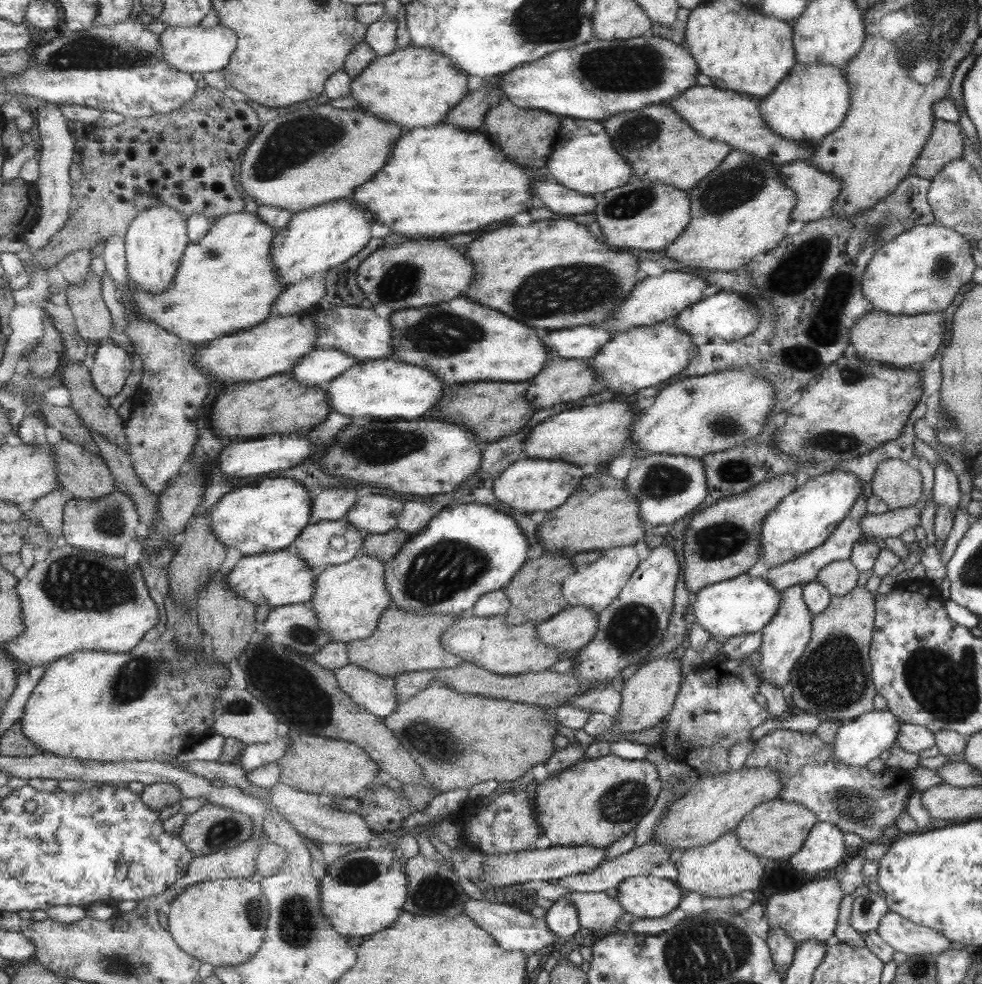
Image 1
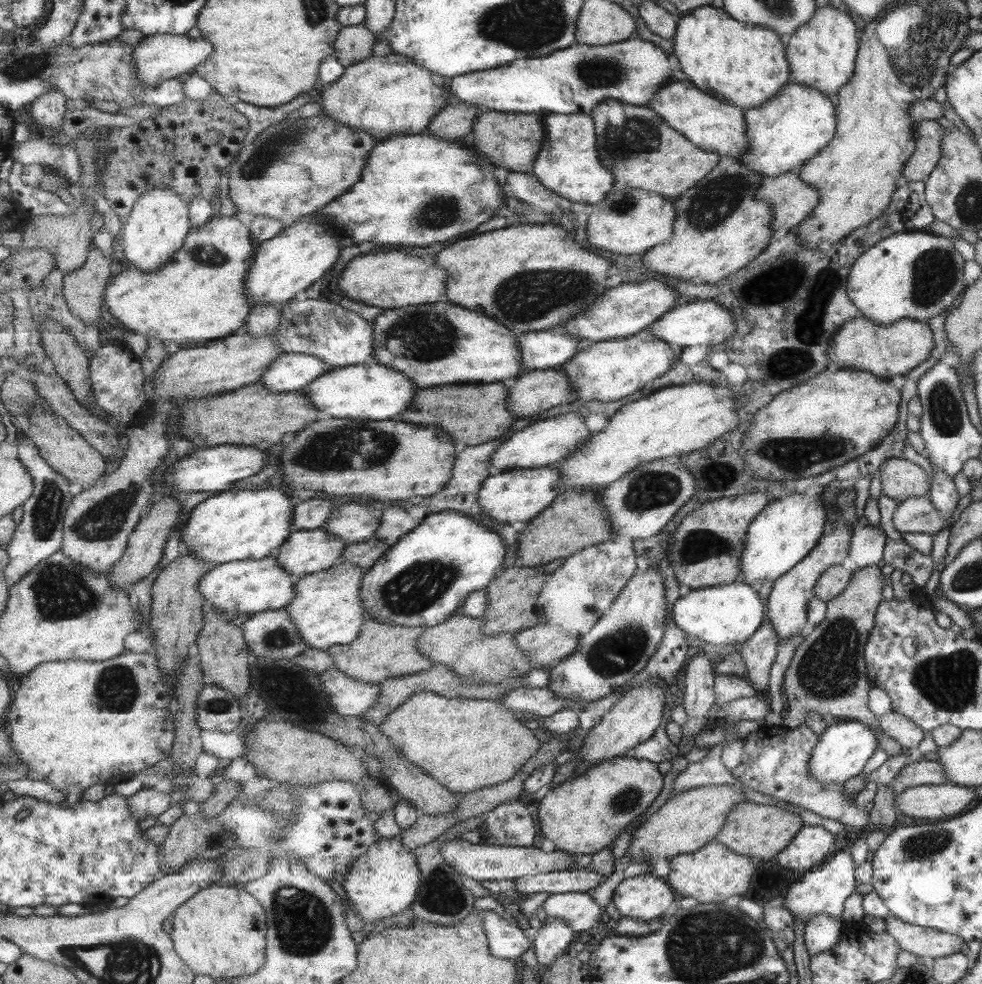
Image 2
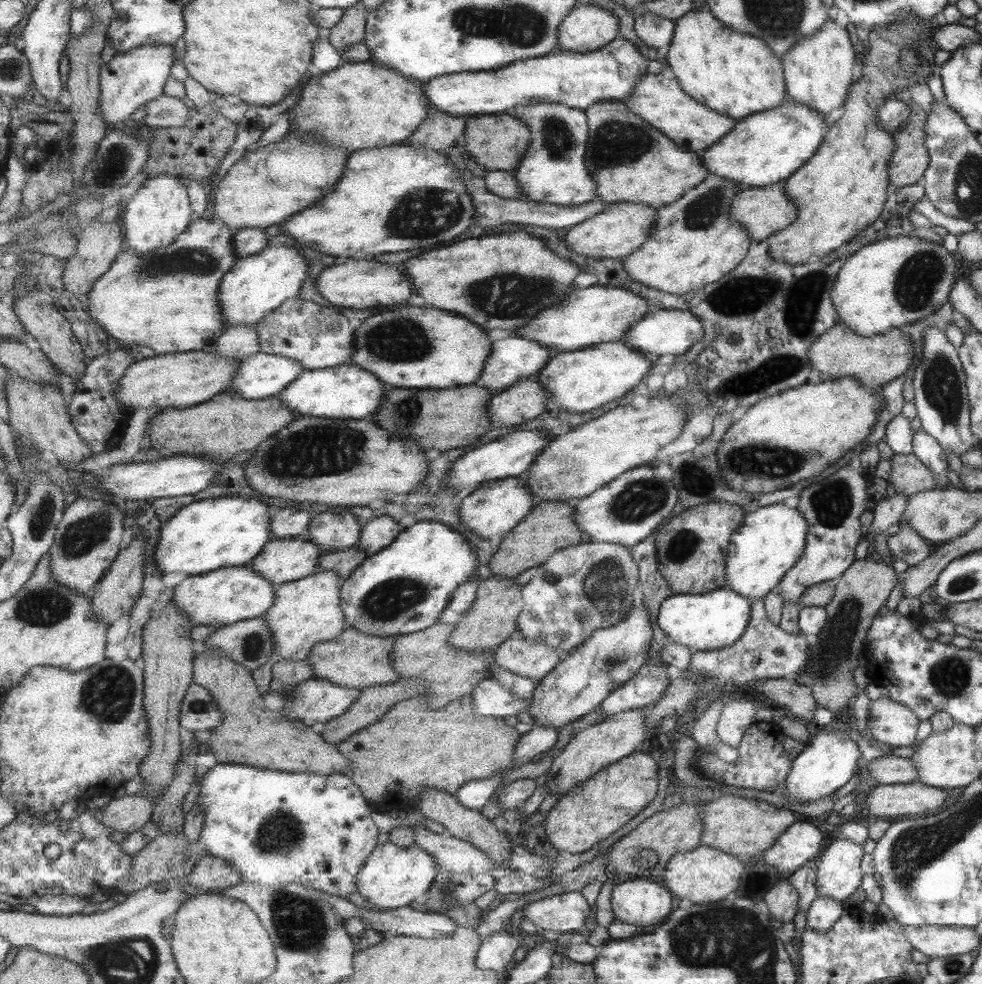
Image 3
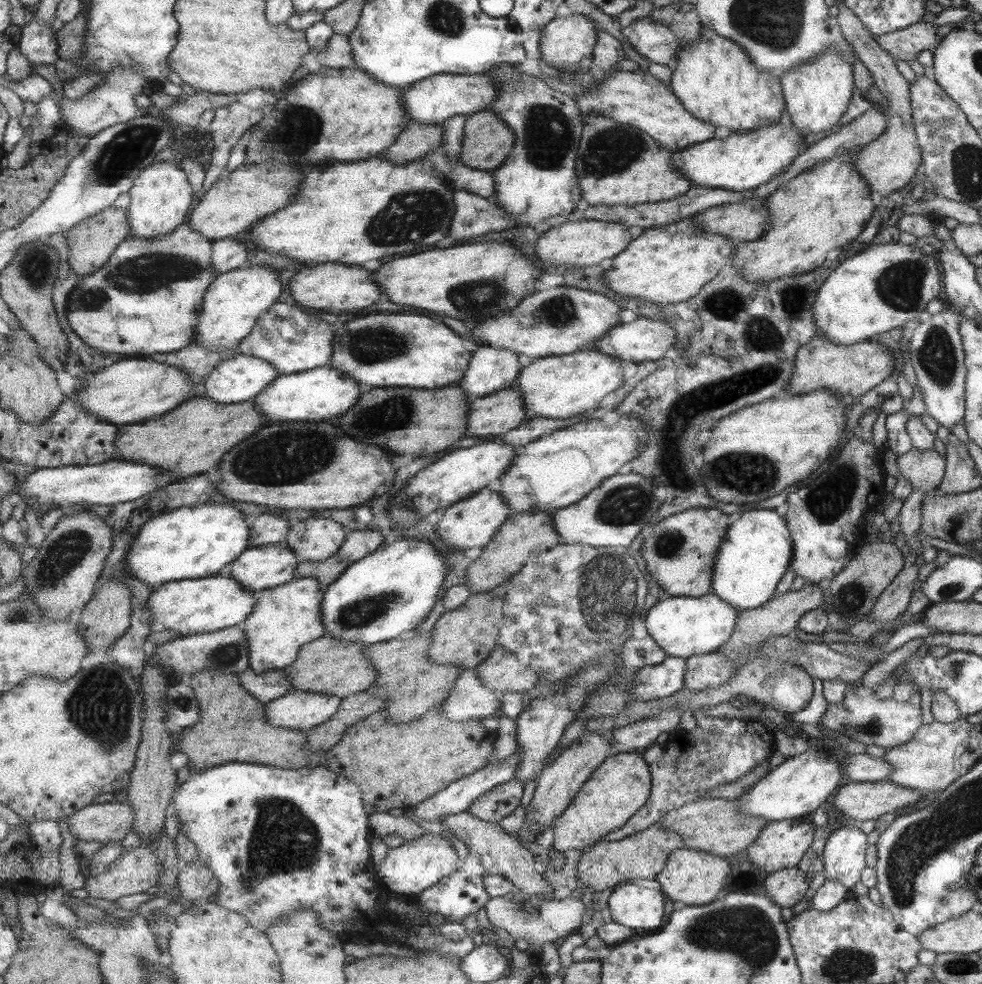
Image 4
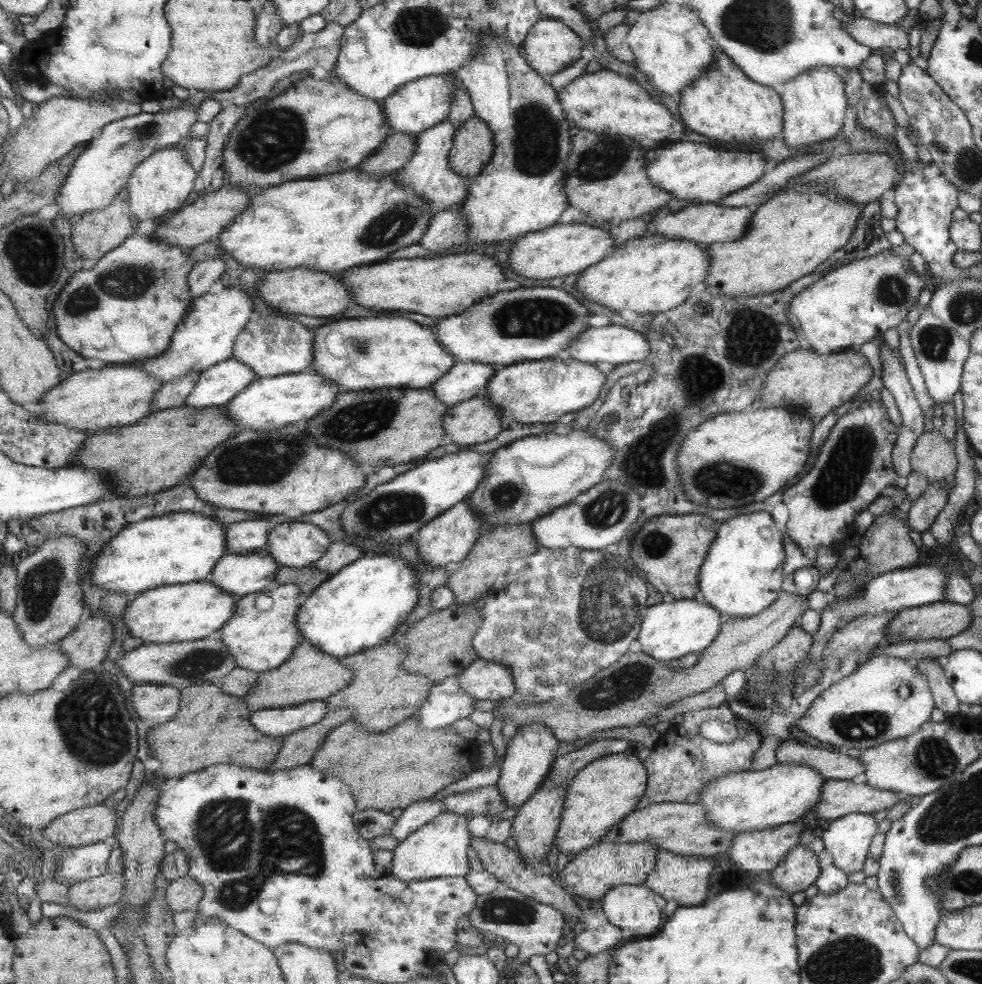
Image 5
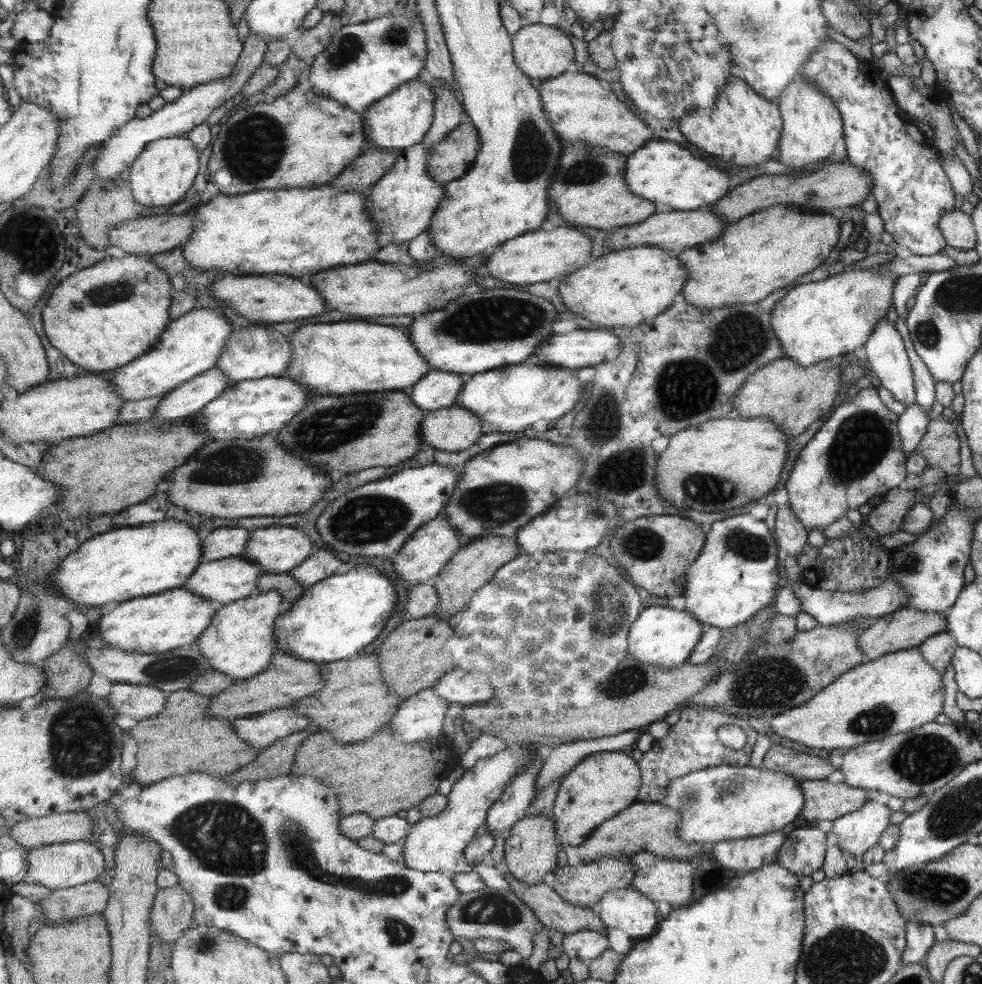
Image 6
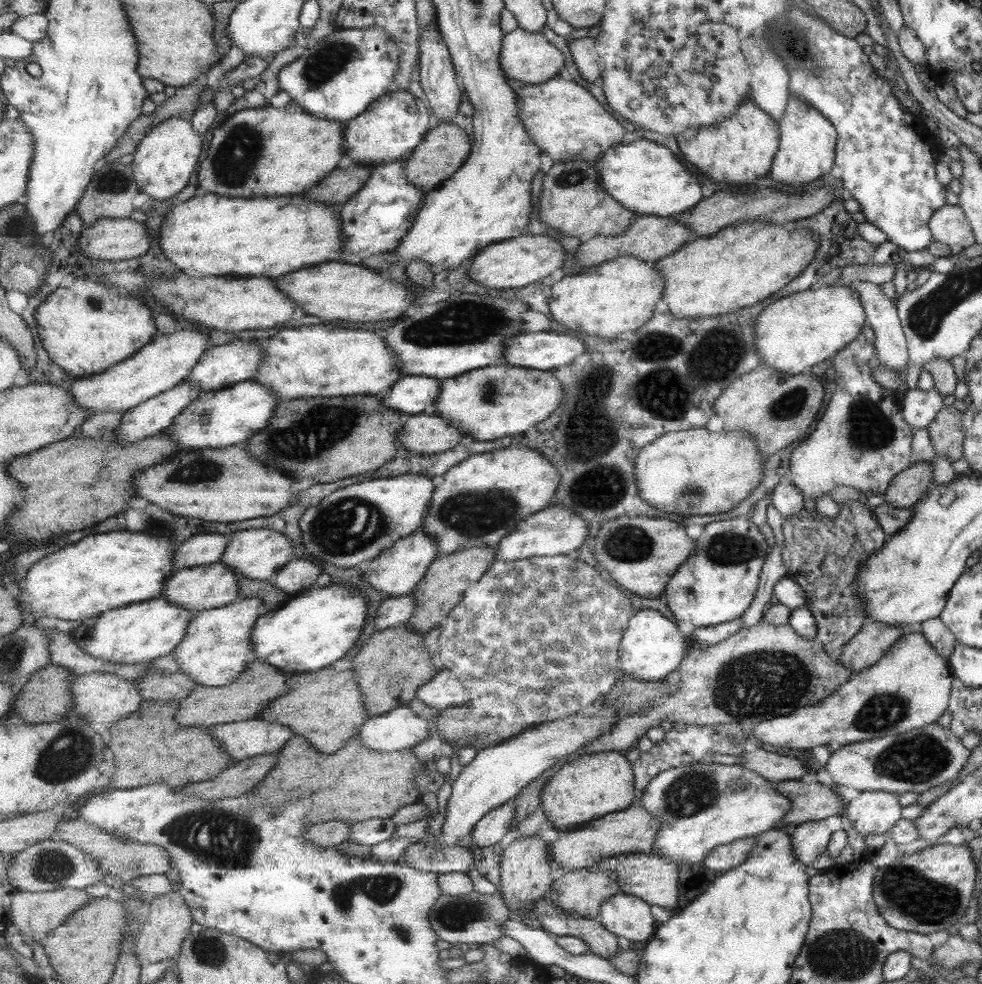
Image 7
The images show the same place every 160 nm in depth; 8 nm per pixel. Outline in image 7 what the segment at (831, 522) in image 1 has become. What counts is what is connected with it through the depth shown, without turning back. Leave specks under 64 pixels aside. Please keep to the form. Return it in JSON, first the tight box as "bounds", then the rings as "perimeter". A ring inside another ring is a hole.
{"bounds":[663,516,767,628],"perimeter":[[[739,516],[705,524],[694,542],[693,552],[666,580],[663,593],[669,612],[676,622],[688,622],[695,628],[715,627],[739,619],[755,596],[757,576],[767,554],[763,536],[753,523]]]}

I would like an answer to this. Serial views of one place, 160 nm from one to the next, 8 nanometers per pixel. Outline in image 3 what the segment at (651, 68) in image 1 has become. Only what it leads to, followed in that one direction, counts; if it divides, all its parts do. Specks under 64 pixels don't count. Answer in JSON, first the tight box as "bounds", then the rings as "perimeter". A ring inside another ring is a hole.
{"bounds":[423,36,649,116],"perimeter":[[[616,36],[593,52],[565,52],[553,50],[547,56],[519,60],[505,68],[481,72],[465,72],[457,75],[440,76],[423,84],[424,95],[429,99],[431,108],[446,112],[451,116],[492,115],[513,112],[515,107],[529,106],[542,102],[566,104],[568,107],[585,110],[592,104],[606,100],[624,99],[636,85],[637,79],[646,72],[649,60],[635,48],[631,41]]]}

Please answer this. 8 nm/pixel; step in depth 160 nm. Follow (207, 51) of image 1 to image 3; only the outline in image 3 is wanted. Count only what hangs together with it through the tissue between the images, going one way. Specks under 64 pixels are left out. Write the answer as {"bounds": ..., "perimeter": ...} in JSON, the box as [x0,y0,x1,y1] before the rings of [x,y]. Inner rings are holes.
{"bounds":[100,43,173,124],"perimeter":[[[156,43],[122,52],[115,55],[109,62],[103,63],[100,70],[101,94],[100,114],[108,124],[122,122],[130,124],[131,114],[135,114],[141,106],[146,106],[150,100],[163,95],[167,84],[167,76],[171,76],[173,68],[173,45]]]}

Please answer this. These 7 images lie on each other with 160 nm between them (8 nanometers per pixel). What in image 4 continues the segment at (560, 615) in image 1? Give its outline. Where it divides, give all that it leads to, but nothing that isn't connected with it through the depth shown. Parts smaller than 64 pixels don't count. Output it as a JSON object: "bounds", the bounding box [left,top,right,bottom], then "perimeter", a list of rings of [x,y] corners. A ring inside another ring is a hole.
{"bounds":[477,647,540,692],"perimeter":[[[497,647],[489,658],[477,667],[483,687],[493,692],[526,692],[540,683],[539,675],[519,662],[505,647]]]}

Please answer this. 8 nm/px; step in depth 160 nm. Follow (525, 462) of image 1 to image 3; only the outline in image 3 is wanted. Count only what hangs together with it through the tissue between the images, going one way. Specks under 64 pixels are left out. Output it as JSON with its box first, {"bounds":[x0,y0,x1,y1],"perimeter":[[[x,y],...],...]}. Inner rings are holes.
{"bounds":[460,474,537,541],"perimeter":[[[525,474],[520,477],[490,480],[463,499],[460,518],[462,518],[462,526],[472,530],[471,536],[475,540],[479,536],[485,536],[498,541],[510,530],[513,530],[530,513],[535,504],[537,502],[529,490]]]}

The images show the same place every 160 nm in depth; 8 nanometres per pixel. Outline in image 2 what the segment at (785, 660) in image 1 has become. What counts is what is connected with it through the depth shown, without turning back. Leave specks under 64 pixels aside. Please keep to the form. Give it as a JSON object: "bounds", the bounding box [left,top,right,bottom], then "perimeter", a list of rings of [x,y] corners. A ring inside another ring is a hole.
{"bounds":[765,482,857,642],"perimeter":[[[837,482],[827,483],[823,486],[823,492],[818,496],[818,502],[822,504],[823,524],[822,536],[817,544],[810,550],[806,558],[795,563],[785,575],[773,581],[770,593],[766,598],[765,617],[773,626],[777,634],[777,642],[801,637],[802,627],[807,623],[807,608],[810,600],[814,598],[814,584],[830,566],[842,564],[843,558],[848,556],[850,550],[851,526],[857,522],[856,492],[854,487],[848,491],[842,491]]]}

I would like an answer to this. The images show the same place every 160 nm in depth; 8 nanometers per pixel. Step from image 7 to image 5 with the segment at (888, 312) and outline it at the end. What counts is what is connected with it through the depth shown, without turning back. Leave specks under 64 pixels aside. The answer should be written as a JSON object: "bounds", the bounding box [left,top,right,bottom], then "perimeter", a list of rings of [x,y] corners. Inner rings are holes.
{"bounds":[878,340,925,436],"perimeter":[[[881,340],[878,347],[882,386],[894,398],[902,423],[919,436],[925,431],[924,416],[912,386],[909,384],[904,365],[893,355],[885,341]]]}

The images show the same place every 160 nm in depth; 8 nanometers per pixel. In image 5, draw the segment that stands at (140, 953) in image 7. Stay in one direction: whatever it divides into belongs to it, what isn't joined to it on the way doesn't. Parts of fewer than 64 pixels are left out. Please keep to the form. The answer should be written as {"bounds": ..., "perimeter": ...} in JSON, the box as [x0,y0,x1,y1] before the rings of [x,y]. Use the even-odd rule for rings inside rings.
{"bounds":[167,876,205,913],"perimeter":[[[190,876],[171,881],[167,887],[167,905],[173,913],[187,912],[198,908],[200,901],[205,896],[202,884]]]}

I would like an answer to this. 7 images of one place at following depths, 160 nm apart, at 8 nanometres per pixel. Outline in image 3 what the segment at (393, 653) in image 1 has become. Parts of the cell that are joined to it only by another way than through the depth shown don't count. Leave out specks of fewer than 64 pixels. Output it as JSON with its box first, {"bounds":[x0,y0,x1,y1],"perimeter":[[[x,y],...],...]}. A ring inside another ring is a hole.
{"bounds":[306,626,401,690],"perimeter":[[[347,626],[343,636],[315,644],[315,648],[309,652],[306,660],[315,671],[314,679],[325,679],[339,687],[363,690],[378,685],[389,685],[401,679],[390,657],[395,642],[397,637],[381,638],[361,633],[357,628]]]}

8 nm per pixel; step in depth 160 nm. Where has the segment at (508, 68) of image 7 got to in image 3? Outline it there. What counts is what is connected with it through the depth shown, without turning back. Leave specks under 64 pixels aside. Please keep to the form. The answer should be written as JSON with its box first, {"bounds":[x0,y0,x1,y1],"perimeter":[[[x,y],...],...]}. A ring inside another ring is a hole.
{"bounds":[557,4,618,52],"perimeter":[[[576,4],[559,23],[557,48],[569,52],[593,52],[618,34],[618,20],[594,4]]]}

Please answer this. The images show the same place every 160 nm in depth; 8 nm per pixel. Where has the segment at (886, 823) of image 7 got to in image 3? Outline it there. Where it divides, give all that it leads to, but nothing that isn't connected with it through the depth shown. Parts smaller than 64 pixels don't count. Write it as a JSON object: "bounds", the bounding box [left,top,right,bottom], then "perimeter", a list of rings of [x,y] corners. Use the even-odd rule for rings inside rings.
{"bounds":[814,836,863,903],"perimeter":[[[840,836],[830,840],[817,865],[814,882],[817,898],[825,896],[843,903],[843,898],[853,894],[861,882],[863,855],[860,844]]]}

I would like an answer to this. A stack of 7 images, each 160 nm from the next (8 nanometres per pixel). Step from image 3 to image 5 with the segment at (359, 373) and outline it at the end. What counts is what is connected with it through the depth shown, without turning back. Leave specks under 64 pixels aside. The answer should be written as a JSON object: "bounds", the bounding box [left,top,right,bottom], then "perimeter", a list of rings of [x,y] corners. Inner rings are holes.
{"bounds":[225,368,341,430],"perimeter":[[[307,368],[295,374],[257,378],[234,399],[231,399],[231,402],[225,405],[225,409],[240,429],[275,430],[291,422],[309,420],[317,416],[321,410],[331,408],[339,392],[341,390],[338,384]]]}

